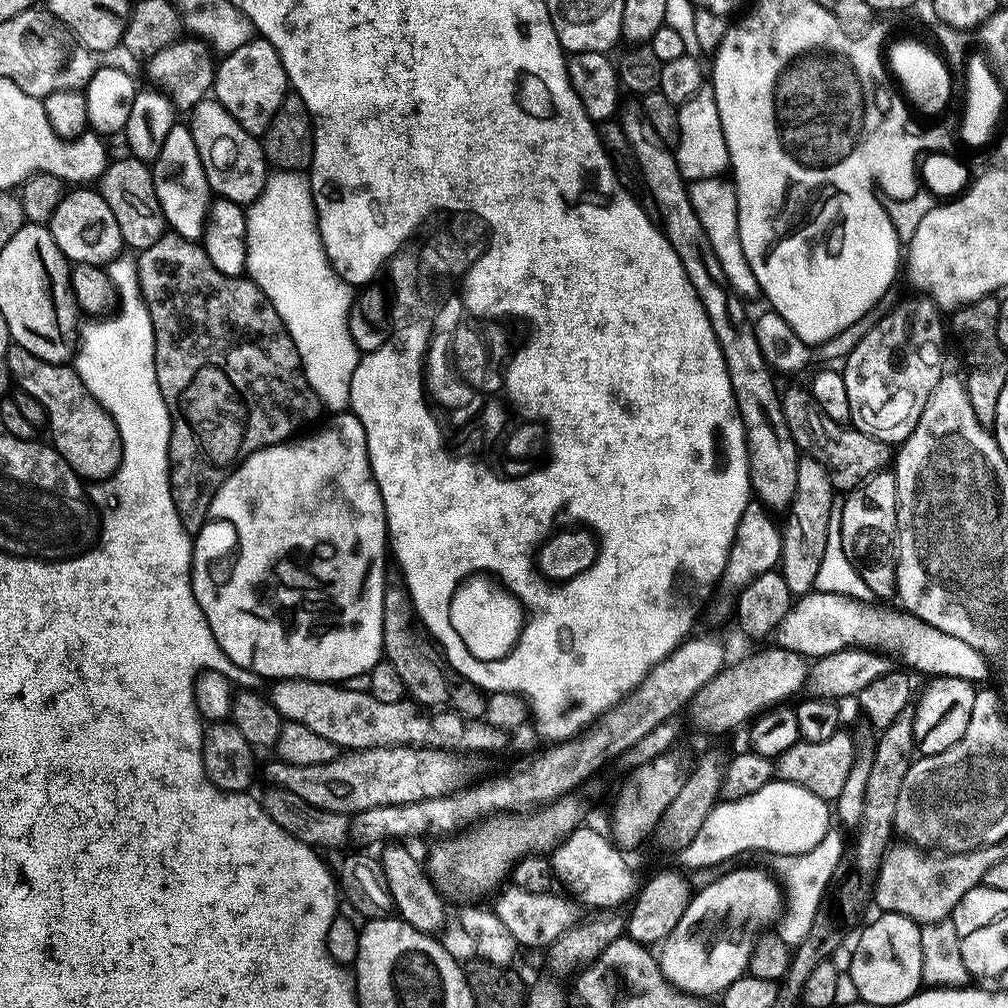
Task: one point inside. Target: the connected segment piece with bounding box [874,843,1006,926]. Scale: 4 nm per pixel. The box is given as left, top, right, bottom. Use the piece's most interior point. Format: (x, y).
(926, 892)

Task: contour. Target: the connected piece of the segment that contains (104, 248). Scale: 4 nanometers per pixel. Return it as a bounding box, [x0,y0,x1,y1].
[50,186,124,266]

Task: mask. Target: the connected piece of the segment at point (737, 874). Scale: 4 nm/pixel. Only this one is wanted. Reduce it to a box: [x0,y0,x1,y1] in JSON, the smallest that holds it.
[658,868,776,998]

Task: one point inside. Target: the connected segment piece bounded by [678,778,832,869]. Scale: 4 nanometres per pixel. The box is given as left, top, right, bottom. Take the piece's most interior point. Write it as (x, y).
(782, 818)

